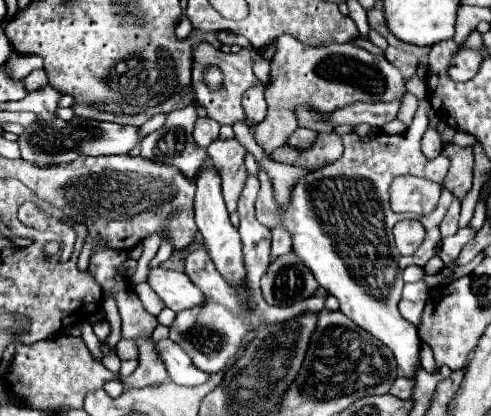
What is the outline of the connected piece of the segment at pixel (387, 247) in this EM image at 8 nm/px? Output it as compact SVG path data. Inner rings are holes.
M419 101L411 129L401 135L373 133L369 137L357 137L355 133L343 135L345 153L333 165L307 173L291 189L287 205L277 205L273 183L267 177L267 171L259 167L261 193L257 199L257 219L269 229L283 227L293 239L293 253L303 261L303 265L313 273L317 283L329 291L341 303L341 311L357 323L361 329L385 343L401 369L409 379L415 379L421 363L423 341L417 335L417 327L401 317L397 305L403 289L403 271L409 265L421 265L437 255L437 241L441 241L439 223L443 221L453 193L441 189L439 207L429 217L415 217L427 229L425 243L411 257L403 257L395 249L393 227L397 221L407 219L397 215L389 205L389 187L399 175L415 175L431 179L443 185L445 173L449 169L449 159L439 155L427 159L421 153L421 137L429 125L427 109L429 101Z

